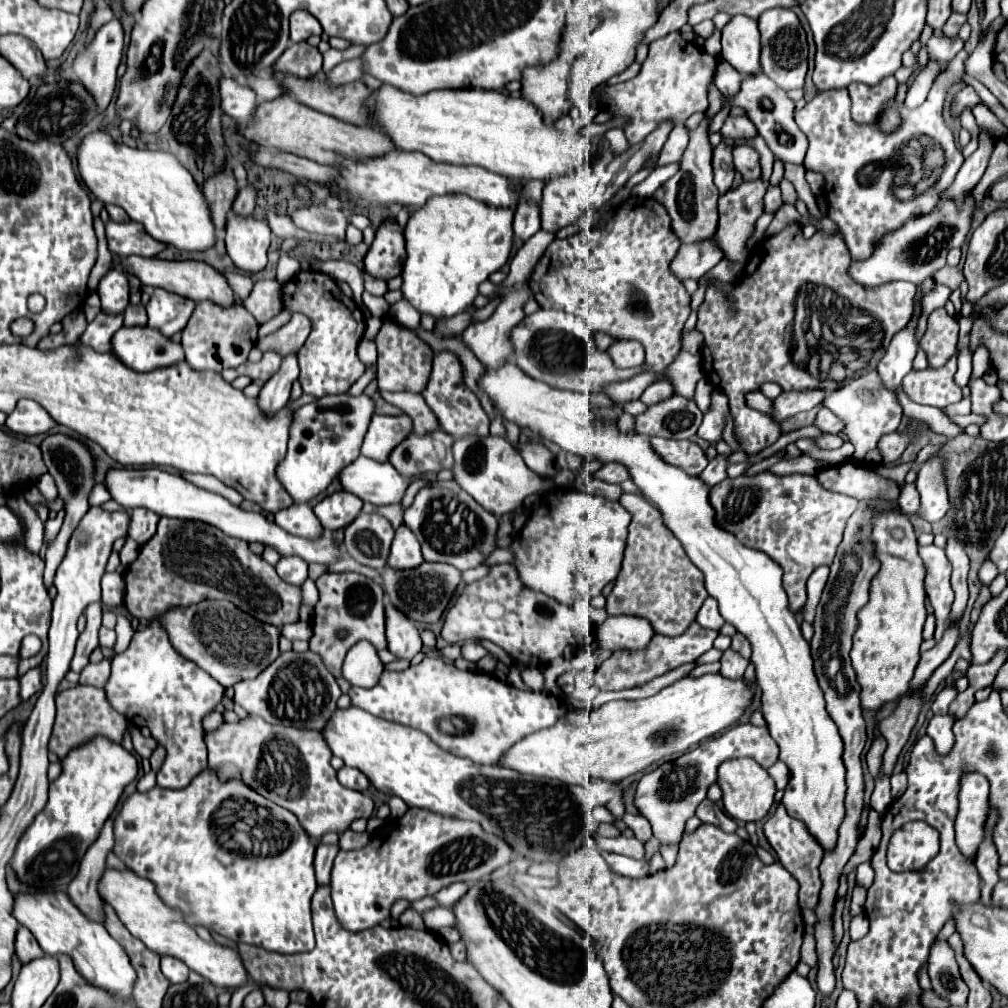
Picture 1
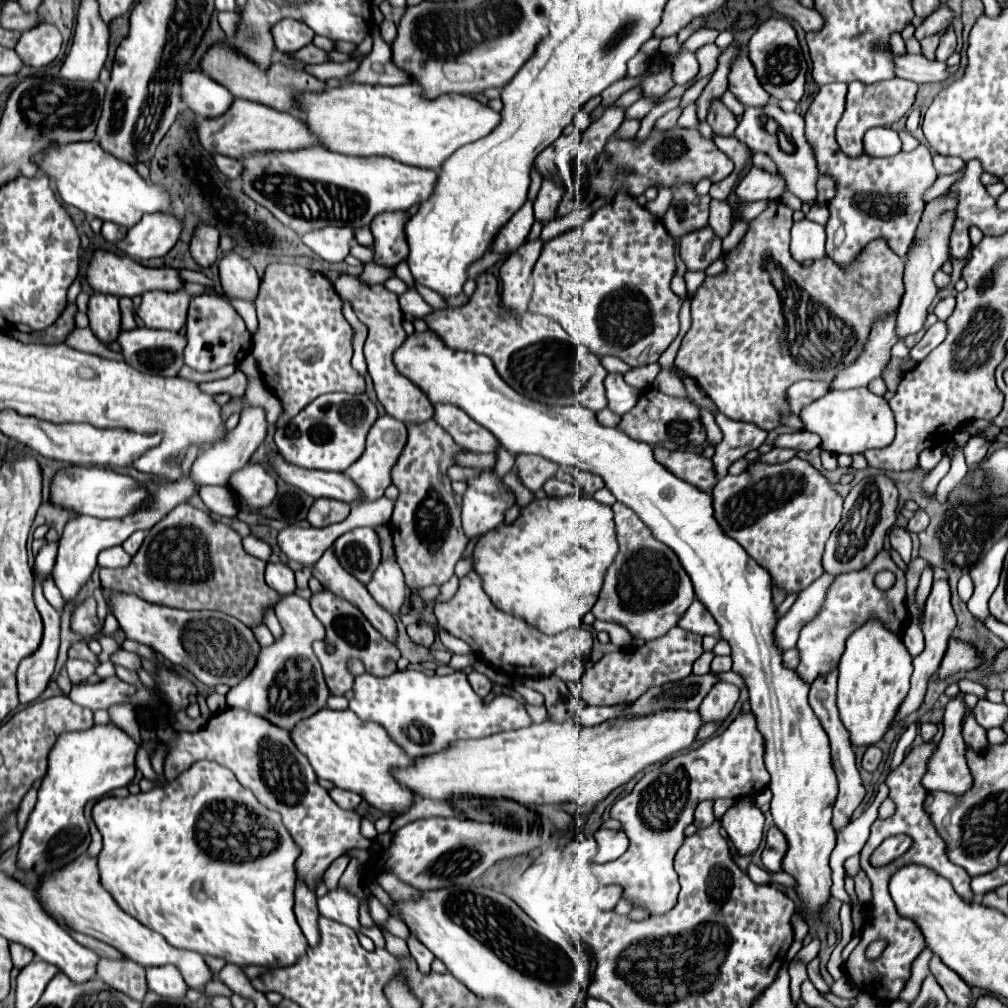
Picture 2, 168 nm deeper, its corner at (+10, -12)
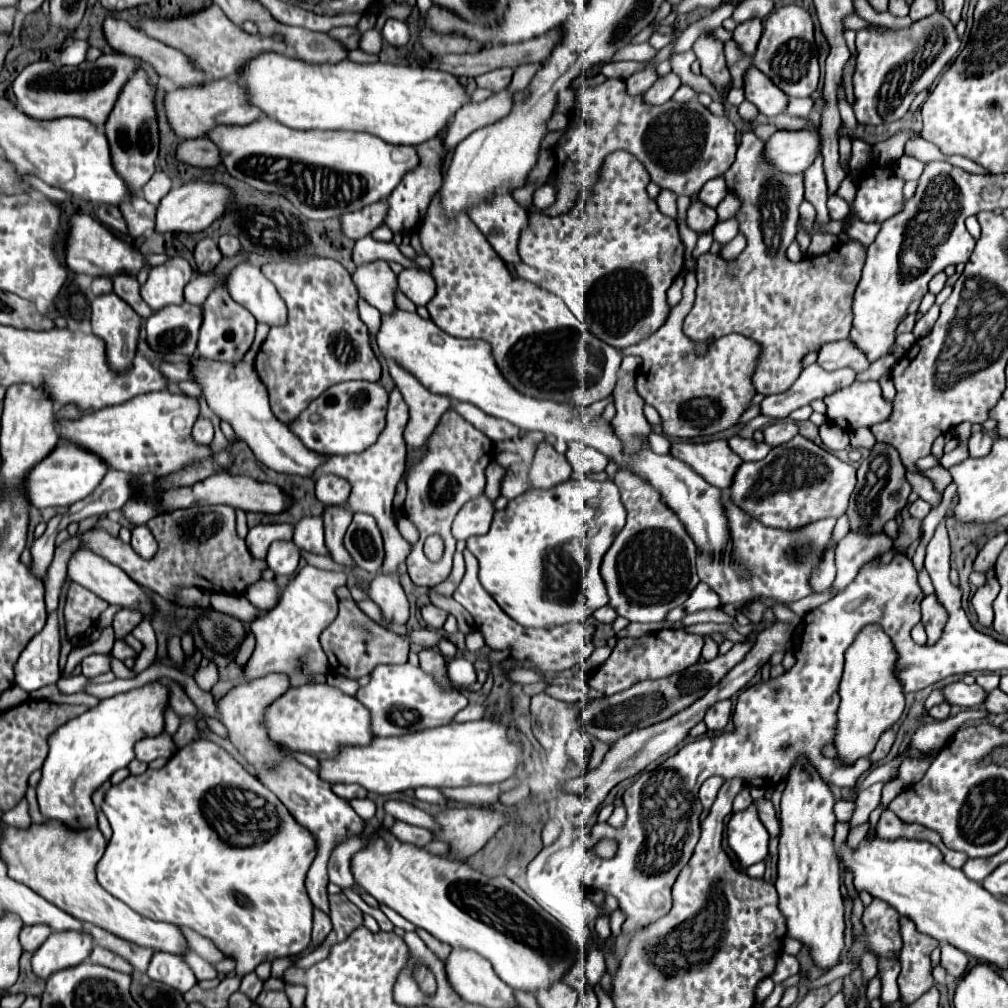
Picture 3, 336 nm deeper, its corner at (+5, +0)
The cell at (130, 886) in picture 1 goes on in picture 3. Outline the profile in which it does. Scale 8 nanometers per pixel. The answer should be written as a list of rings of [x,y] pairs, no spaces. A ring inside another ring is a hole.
[[[45,822],[41,826],[31,824],[31,828],[27,830],[5,828],[1,854],[5,856],[5,864],[13,880],[27,884],[33,892],[37,892],[63,912],[71,914],[73,918],[95,924],[143,948],[163,950],[169,954],[175,952],[175,956],[183,958],[191,950],[191,946],[179,926],[145,918],[99,886],[99,882],[95,880],[95,864],[103,856],[105,846],[107,840],[99,832],[99,828],[89,828],[89,832],[67,832],[63,824]]]

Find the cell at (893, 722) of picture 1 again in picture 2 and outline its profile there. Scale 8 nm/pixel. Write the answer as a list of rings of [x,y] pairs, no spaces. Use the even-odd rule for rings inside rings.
[[[936,580],[934,586],[932,586],[932,592],[926,600],[926,606],[924,606],[924,614],[922,614],[922,632],[924,632],[924,638],[926,638],[926,648],[922,654],[918,654],[912,664],[914,664],[914,672],[912,672],[912,684],[910,684],[910,692],[906,696],[906,700],[902,702],[900,710],[898,710],[898,716],[896,716],[896,722],[900,722],[902,718],[906,718],[908,714],[912,714],[914,710],[918,710],[918,706],[922,704],[922,698],[926,694],[926,684],[930,680],[930,676],[938,670],[940,666],[940,660],[946,652],[946,646],[948,646],[948,640],[952,636],[952,630],[956,626],[956,614],[952,610],[952,604],[950,604],[950,586],[948,586],[948,580]]]

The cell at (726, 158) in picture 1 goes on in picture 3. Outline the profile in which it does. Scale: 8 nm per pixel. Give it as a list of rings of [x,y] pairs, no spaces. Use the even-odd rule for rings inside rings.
[[[729,218],[729,220],[723,220],[715,226],[715,232],[713,232],[713,238],[719,240],[721,244],[727,244],[729,240],[733,240],[739,232],[739,224],[735,218]]]

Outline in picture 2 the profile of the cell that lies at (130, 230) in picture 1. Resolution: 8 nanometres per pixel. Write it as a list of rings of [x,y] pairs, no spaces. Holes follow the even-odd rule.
[[[154,212],[128,230],[118,250],[134,260],[160,258],[178,242],[182,228],[182,222],[172,212]]]

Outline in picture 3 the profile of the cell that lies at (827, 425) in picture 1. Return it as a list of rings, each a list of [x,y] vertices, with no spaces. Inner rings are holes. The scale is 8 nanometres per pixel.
[[[779,420],[777,424],[771,424],[763,430],[765,434],[765,442],[769,446],[781,446],[785,442],[789,442],[793,436],[799,434],[799,428],[795,422],[787,422],[787,420]]]

